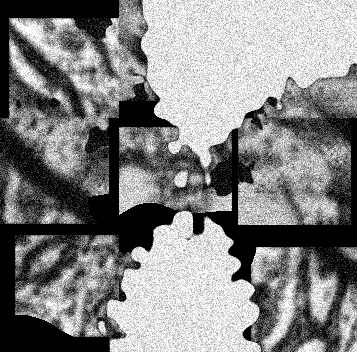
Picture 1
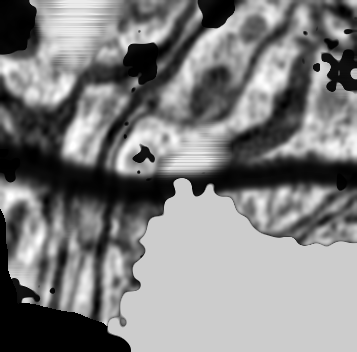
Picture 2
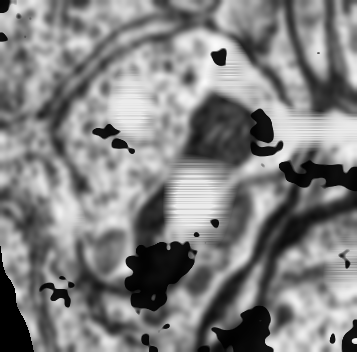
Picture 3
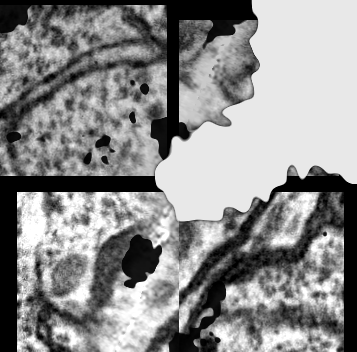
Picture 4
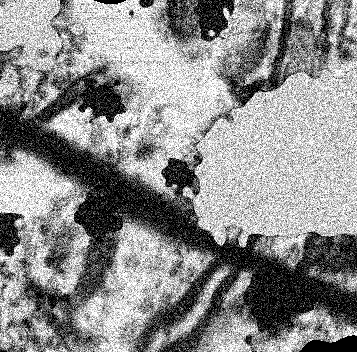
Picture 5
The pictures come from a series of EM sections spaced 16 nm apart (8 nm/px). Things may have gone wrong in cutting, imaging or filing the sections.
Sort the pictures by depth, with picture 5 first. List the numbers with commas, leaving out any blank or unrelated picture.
5, 1, 2, 4, 3

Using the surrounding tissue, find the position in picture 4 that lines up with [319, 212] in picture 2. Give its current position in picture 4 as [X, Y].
[54, 84]

